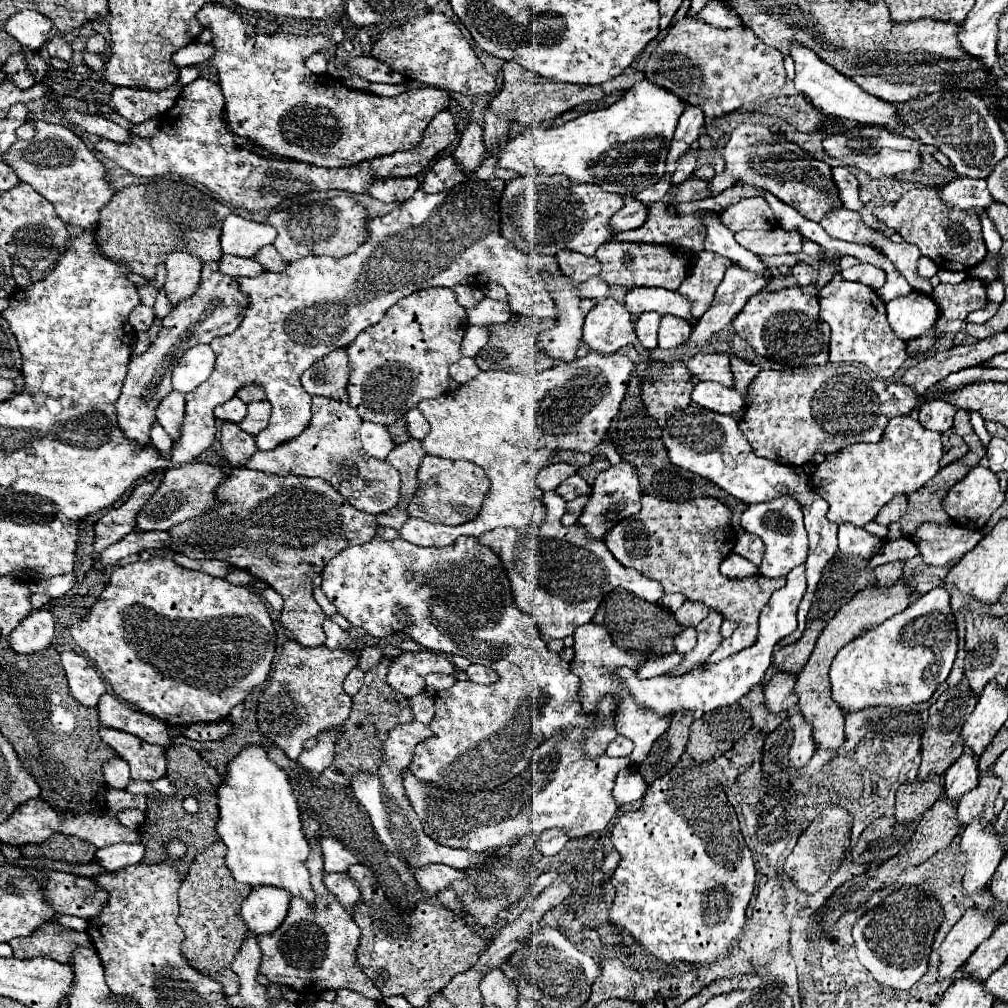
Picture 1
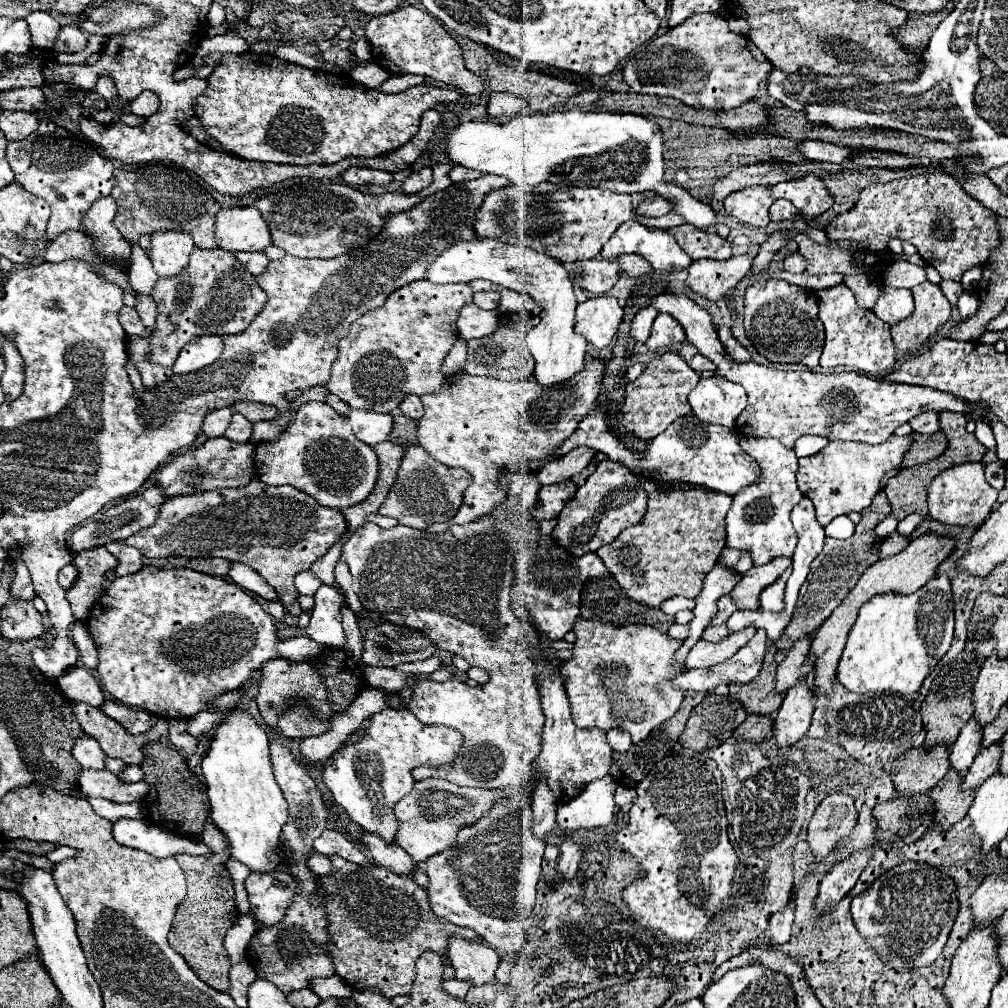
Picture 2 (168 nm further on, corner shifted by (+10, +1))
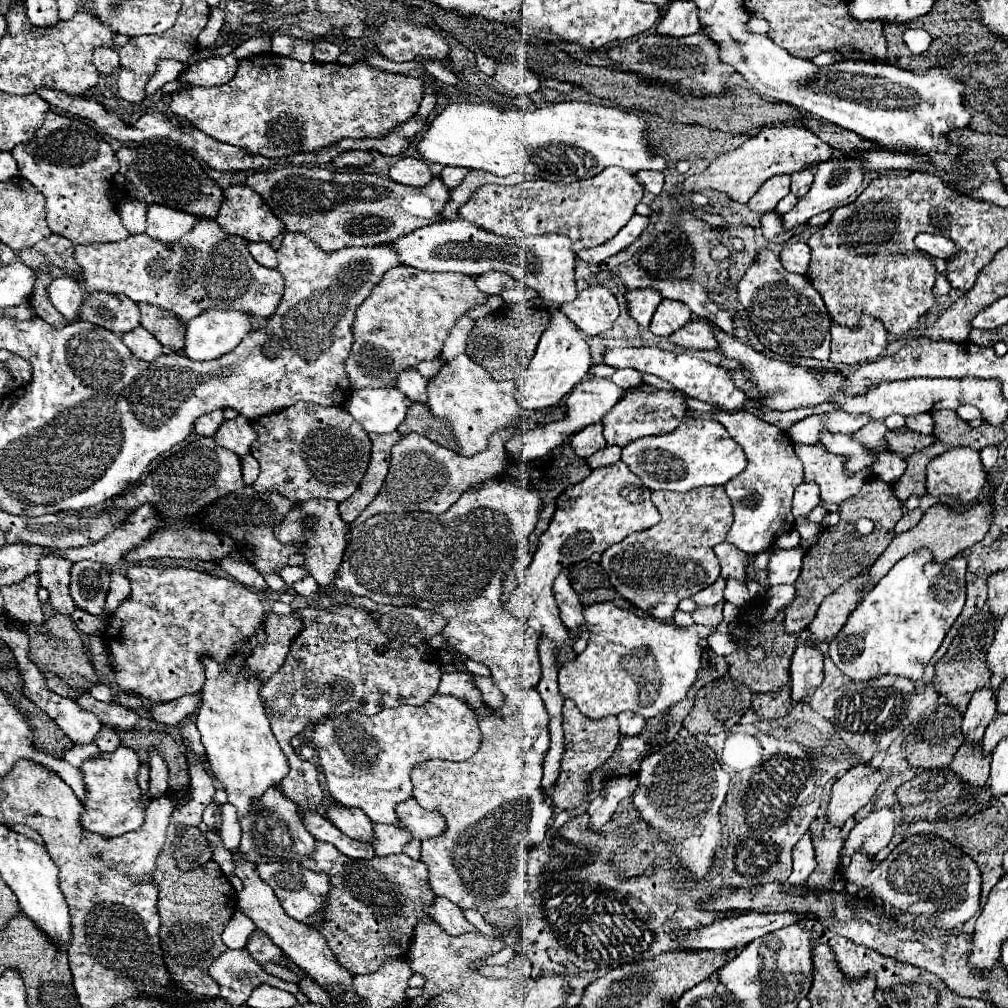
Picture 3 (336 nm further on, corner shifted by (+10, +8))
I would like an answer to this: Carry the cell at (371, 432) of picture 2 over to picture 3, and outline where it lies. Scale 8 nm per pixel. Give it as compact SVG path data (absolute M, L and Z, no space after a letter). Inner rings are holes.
M396 387L360 389L350 395L346 409L368 433L390 433L404 421L408 403L406 395Z

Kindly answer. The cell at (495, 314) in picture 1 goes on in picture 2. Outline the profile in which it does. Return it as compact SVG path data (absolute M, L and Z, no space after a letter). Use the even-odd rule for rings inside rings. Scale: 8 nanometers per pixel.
M488 290L488 292L476 292L474 294L474 304L478 308L484 308L484 310L494 310L498 308L498 302L500 302L500 294L496 290Z

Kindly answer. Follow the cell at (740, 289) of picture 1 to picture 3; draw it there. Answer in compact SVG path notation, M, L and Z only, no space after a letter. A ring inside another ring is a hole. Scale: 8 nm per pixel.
M836 153L836 157L816 165L816 169L814 169L814 183L812 183L808 195L804 199L800 199L792 211L782 215L784 229L796 229L800 225L806 225L810 221L810 217L822 213L822 211L828 211L834 205L838 205L840 201L848 199L862 185L862 173L864 173L864 169L862 169L860 161L856 161L854 155L844 155L844 153Z

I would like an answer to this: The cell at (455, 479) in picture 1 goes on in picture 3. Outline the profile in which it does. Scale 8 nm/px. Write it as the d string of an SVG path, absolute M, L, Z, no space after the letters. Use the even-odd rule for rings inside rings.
M505 429L498 432L498 435L490 436L486 451L482 451L474 457L460 457L452 449L446 449L446 447L430 441L424 435L418 435L418 433L404 435L402 441L392 447L392 465L390 465L388 477L384 481L384 487L380 489L376 499L349 526L348 539L351 537L354 527L376 513L404 513L404 511L426 511L426 513L434 513L434 515L446 513L446 509L450 509L450 505L454 501L458 501L458 497L470 485L494 479L496 475L500 475L504 471L505 444L513 436L513 429Z

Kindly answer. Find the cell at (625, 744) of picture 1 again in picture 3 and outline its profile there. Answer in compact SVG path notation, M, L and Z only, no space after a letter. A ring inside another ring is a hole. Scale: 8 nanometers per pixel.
M624 711L618 715L618 727L620 727L620 735L622 737L634 737L640 735L642 727L646 725L646 721L640 715L634 715L630 711Z

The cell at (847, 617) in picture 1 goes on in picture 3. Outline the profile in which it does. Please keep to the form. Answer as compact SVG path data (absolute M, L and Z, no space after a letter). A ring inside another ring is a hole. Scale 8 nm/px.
M984 499L984 501L978 503L976 507L968 509L966 513L954 513L952 509L948 509L946 505L940 505L940 503L934 505L934 507L930 507L930 509L924 513L924 517L920 519L920 523L918 523L916 527L912 527L910 531L906 531L906 533L902 533L902 535L896 535L896 537L892 539L892 543L886 547L886 551L884 551L884 553L876 559L876 563L868 569L868 581L866 581L864 589L862 589L862 593L868 593L868 591L880 581L880 577L888 573L888 569L890 569L894 563L898 563L902 557L906 557L906 555L910 555L910 553L916 553L918 549L930 549L934 561L946 563L948 559L956 557L960 551L964 551L964 549L972 547L974 543L982 541L984 535L986 535L986 531L988 531L988 525L990 525L990 523L988 523L988 515L990 515L990 503L988 503L988 499Z

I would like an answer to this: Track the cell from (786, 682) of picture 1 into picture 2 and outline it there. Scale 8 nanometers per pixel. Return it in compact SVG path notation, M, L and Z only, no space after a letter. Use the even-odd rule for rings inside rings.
M806 636L798 640L788 652L788 656L778 664L776 672L776 690L786 692L790 686L794 686L796 680L802 680L808 676L808 672L814 668L814 660L808 658L810 654L812 636Z

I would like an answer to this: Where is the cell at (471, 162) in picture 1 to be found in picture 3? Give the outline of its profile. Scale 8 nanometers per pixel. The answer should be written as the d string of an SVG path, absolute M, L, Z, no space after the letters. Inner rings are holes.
M304 165L252 173L246 179L246 185L266 201L288 233L312 237L324 251L394 241L394 237L402 237L418 227L438 221L442 207L450 197L450 191L446 191L440 177L434 177L430 185L410 187L378 175L336 173L324 167Z

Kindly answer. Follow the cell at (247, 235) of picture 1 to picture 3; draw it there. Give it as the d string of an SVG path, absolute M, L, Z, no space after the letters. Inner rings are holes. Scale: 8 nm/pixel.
M234 185L224 191L216 223L226 229L226 233L238 235L248 243L270 243L284 231L282 221L264 205L262 197L246 185Z

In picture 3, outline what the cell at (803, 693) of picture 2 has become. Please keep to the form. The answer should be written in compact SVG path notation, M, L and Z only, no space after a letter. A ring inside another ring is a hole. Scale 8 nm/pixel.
M800 643L792 655L790 687L794 701L806 701L822 683L822 653L812 643Z

